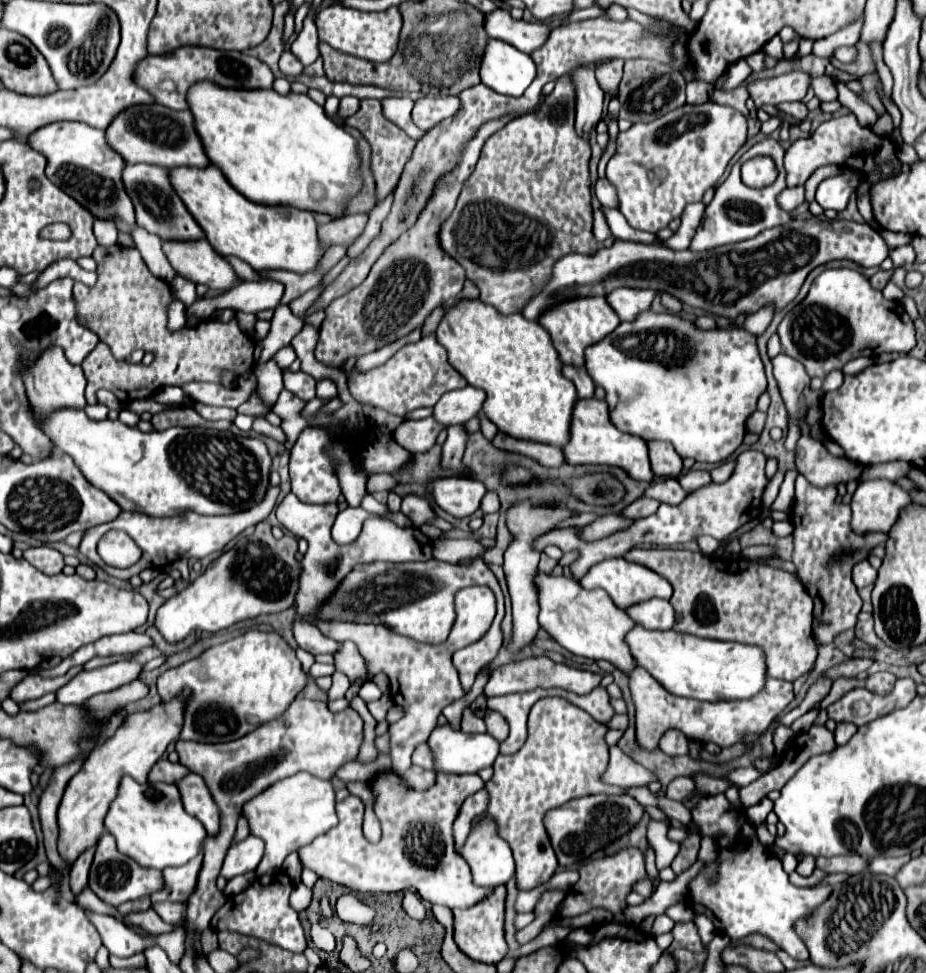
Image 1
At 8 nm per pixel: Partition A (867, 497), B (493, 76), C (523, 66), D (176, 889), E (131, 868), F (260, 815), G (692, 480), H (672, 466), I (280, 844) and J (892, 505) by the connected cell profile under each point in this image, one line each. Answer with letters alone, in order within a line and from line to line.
A J
B C
D
E
F I
G
H

